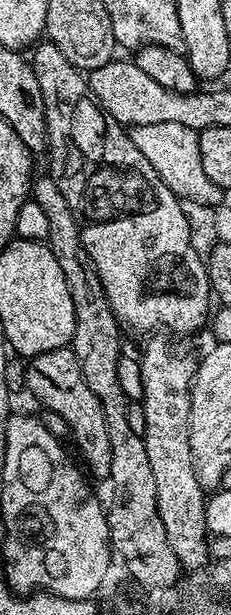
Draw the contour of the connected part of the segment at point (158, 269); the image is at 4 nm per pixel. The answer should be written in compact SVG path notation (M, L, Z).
M41 42L32 49L31 63L35 82L39 82L39 94L43 94L43 106L45 107L45 134L47 137L47 157L49 156L48 175L53 177L55 186L63 190L63 198L67 198L67 206L75 214L78 224L81 225L81 237L83 246L87 246L87 254L91 254L91 262L103 282L103 290L107 294L107 302L111 302L111 310L115 314L117 323L122 329L129 330L134 328L135 331L141 332L144 328L174 328L177 332L197 332L201 327L206 327L210 319L209 300L211 301L211 289L209 287L209 269L206 261L197 253L197 248L193 245L193 232L189 229L189 220L185 217L182 201L178 199L175 193L164 184L163 178L156 172L155 167L147 160L135 146L130 133L122 125L115 123L101 109L101 105L93 99L87 91L87 76L82 69L77 68L59 50L59 46L48 42Z

